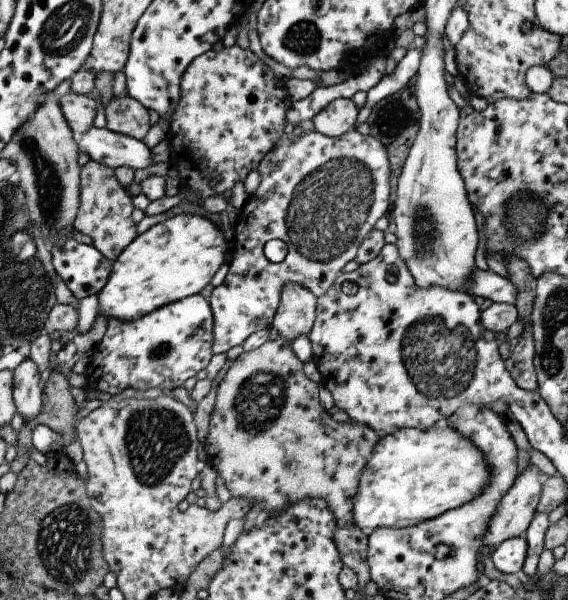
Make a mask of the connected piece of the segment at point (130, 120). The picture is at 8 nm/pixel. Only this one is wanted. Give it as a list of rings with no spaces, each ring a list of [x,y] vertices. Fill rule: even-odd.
[[[127,95],[112,97],[104,107],[105,128],[136,140],[143,139],[150,123],[145,109],[136,99]]]

